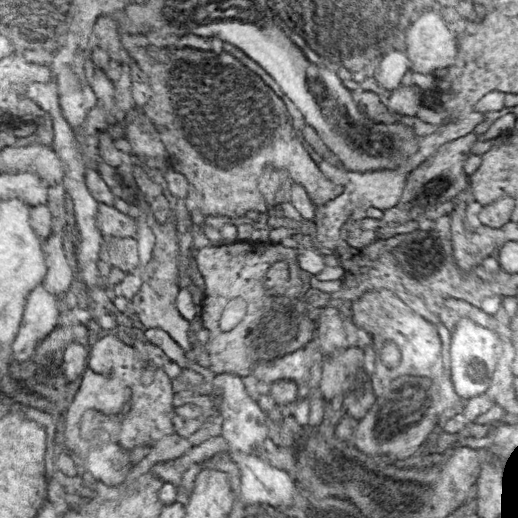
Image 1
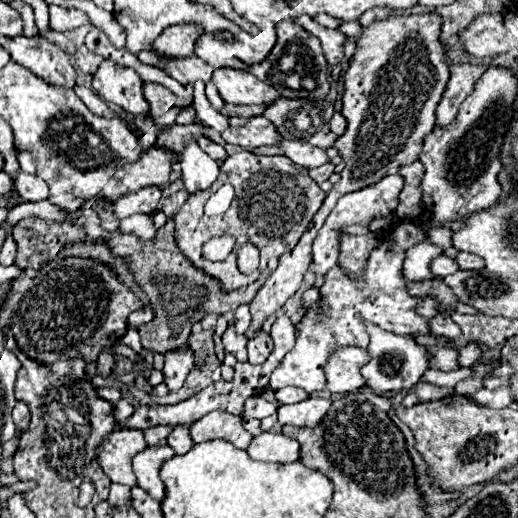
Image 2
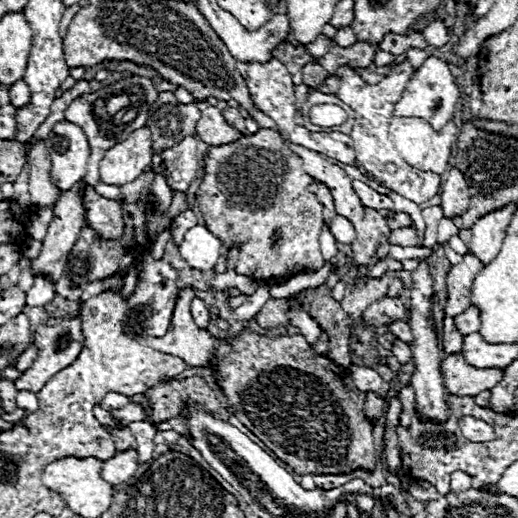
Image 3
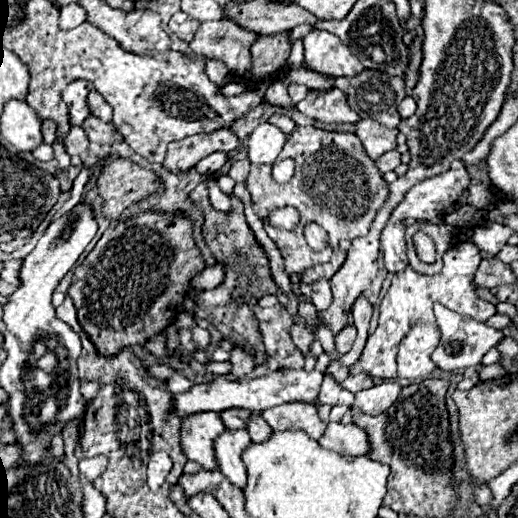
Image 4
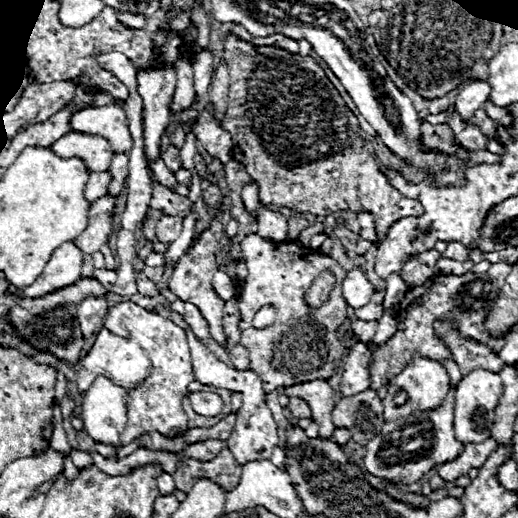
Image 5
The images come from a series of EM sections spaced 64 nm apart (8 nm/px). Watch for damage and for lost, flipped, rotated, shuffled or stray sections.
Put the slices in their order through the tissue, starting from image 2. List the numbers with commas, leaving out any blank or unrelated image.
2, 4, 3, 5, 1

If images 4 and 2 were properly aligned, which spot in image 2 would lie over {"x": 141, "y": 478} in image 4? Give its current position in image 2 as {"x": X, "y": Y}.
{"x": 72, "y": 499}

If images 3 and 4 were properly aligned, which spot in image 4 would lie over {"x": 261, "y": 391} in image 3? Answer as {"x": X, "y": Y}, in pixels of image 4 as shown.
{"x": 143, "y": 238}

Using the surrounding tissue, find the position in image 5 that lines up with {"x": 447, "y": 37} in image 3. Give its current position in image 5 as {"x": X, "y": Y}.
{"x": 78, "y": 461}

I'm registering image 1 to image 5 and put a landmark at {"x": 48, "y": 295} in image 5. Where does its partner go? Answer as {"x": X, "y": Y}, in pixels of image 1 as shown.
{"x": 34, "y": 344}

